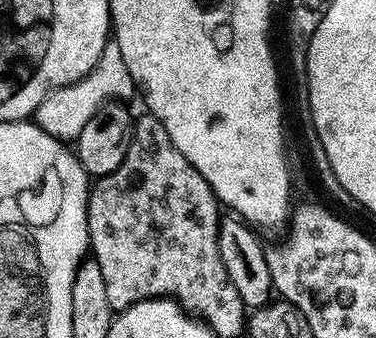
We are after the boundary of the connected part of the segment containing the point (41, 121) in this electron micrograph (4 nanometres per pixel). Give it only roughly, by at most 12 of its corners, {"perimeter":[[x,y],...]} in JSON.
{"perimeter":[[111,40],[85,77],[51,90],[33,122],[71,144],[102,106],[136,97]]}

